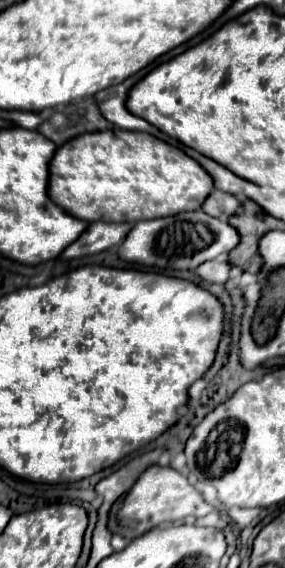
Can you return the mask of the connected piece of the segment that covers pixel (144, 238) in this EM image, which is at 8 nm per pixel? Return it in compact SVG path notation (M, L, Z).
M202 210L194 212L180 212L176 216L166 216L158 220L144 220L138 222L120 244L118 256L120 260L140 264L146 268L156 270L194 270L202 262L212 260L224 252L230 252L240 242L236 228L228 222L208 216Z

